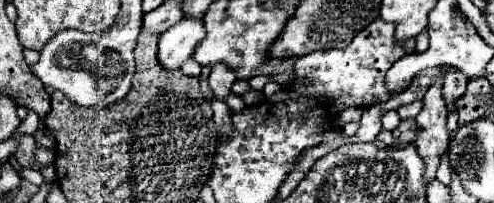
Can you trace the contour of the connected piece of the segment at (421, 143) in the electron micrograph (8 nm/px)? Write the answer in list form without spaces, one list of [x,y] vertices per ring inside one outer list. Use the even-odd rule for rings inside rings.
[[[437,77],[435,83],[429,87],[429,91],[423,97],[421,115],[417,115],[417,119],[415,119],[415,123],[419,127],[415,147],[425,163],[425,173],[423,173],[425,185],[429,185],[435,179],[439,159],[449,147],[449,133],[445,127],[447,115],[445,115],[441,87],[443,87],[443,77]]]

